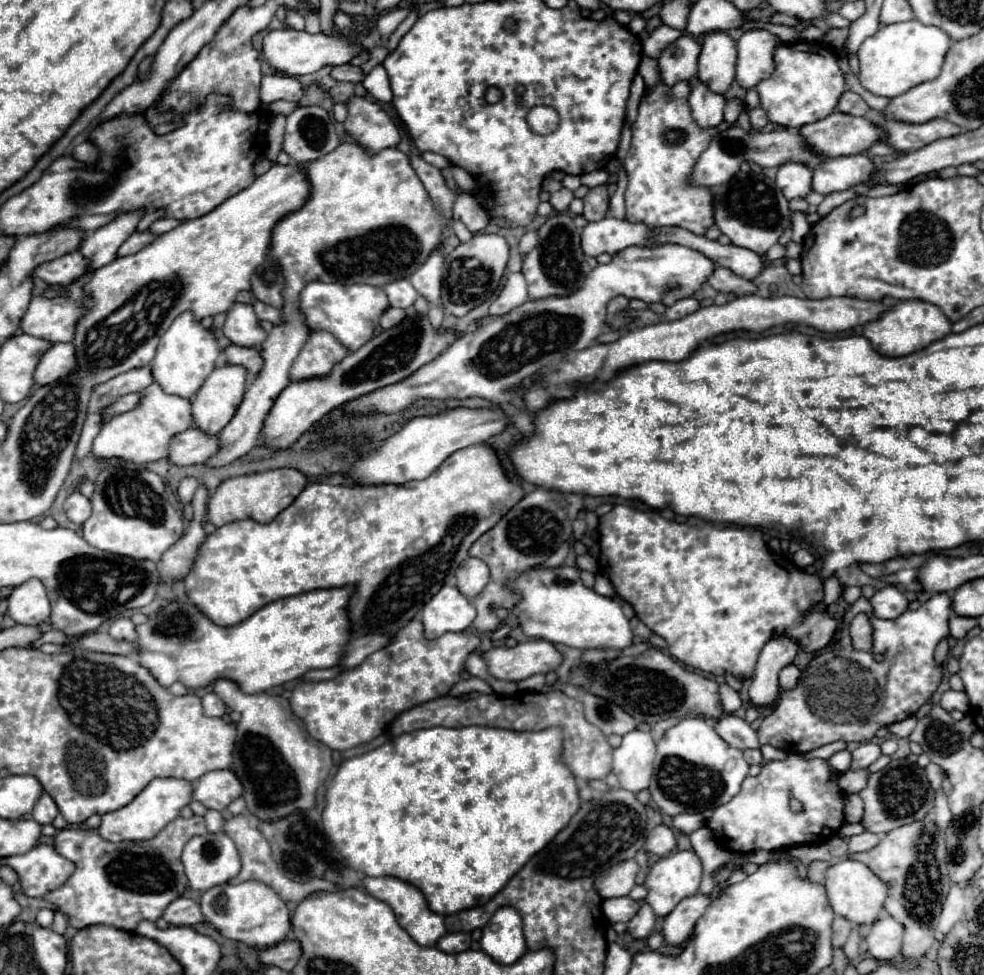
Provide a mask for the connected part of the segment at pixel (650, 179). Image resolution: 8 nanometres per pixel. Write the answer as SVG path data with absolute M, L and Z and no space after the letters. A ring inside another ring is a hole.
M658 79L654 89L642 97L638 117L632 125L632 145L622 161L622 167L628 175L624 195L626 219L632 223L640 221L650 227L678 225L696 235L704 235L706 229L714 225L712 191L688 185L688 175L700 153L710 145L712 133L694 123L688 107L690 91L690 81L666 85L662 79Z

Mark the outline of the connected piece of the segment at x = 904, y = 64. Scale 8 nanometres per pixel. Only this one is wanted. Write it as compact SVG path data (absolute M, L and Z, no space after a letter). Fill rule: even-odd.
M916 19L884 25L872 37L868 37L858 49L860 59L858 79L862 87L874 95L882 95L888 99L898 97L924 81L936 79L940 75L950 45L952 39L948 37L948 33L944 33L940 27L924 25Z

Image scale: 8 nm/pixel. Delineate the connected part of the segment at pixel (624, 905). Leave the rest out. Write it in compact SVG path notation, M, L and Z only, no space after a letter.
M616 897L616 899L604 899L602 903L602 913L610 923L618 921L630 921L638 911L638 901L630 897Z

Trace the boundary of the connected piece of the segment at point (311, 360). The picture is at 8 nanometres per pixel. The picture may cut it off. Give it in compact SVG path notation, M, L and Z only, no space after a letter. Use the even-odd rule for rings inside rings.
M312 331L308 341L304 343L300 355L292 363L290 381L308 381L316 377L328 377L336 363L352 353L348 347L340 345L340 341L330 331Z

